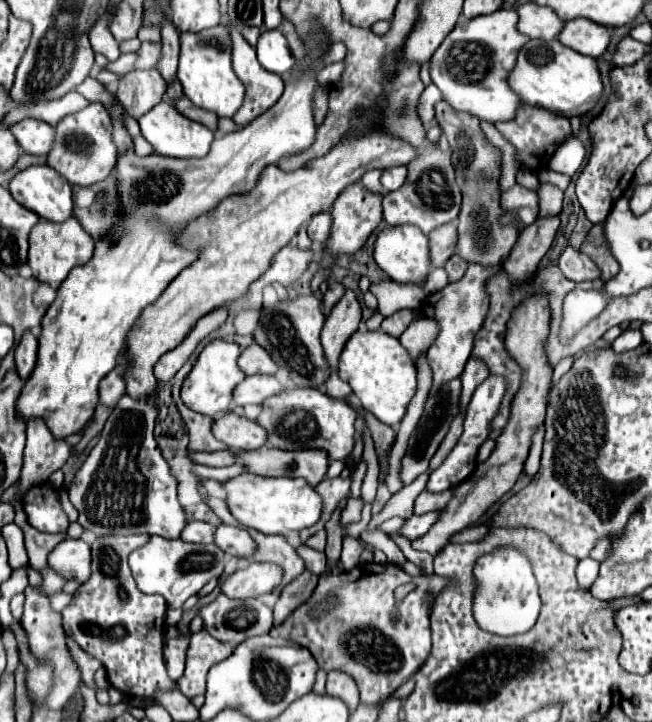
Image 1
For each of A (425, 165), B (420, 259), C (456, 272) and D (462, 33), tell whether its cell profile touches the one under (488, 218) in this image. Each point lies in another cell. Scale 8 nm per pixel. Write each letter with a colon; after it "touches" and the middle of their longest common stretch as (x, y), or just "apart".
A: touches (453, 164)
B: apart
C: touches (461, 259)
D: touches (461, 110)

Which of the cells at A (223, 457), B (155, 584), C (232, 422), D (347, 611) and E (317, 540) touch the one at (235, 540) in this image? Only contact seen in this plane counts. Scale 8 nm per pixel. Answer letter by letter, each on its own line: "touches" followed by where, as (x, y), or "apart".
A: apart
B: touches (221, 549)
C: apart
D: apart
E: apart

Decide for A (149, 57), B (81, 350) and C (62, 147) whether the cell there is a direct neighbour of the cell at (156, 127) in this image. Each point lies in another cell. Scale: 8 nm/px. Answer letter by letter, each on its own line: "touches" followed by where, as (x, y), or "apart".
A: apart
B: touches (189, 157)
C: apart

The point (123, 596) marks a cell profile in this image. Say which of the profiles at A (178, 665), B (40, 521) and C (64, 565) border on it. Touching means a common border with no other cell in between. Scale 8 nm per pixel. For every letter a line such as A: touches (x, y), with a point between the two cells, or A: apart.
A: touches (165, 663)
B: apart
C: touches (90, 565)

